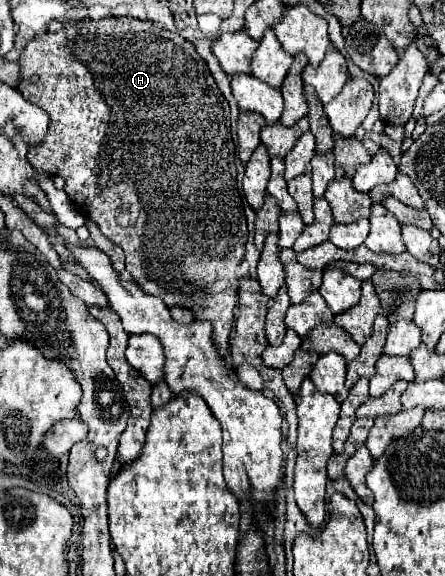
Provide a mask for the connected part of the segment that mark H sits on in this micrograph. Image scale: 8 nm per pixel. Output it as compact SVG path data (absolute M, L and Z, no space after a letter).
M105 17L99 21L83 19L73 23L71 27L63 27L55 33L43 33L41 37L33 37L25 49L21 51L19 57L19 93L39 105L43 111L49 113L49 129L47 135L37 143L35 147L29 147L27 159L37 171L45 171L47 175L59 175L65 179L67 195L73 201L73 205L97 227L101 233L119 245L125 255L125 269L127 273L137 281L137 285L159 299L165 301L167 307L181 305L189 307L199 321L211 321L213 323L213 333L215 333L215 345L221 351L221 355L227 355L229 347L229 331L231 323L235 319L235 293L237 293L237 277L235 269L243 259L245 253L245 241L247 241L247 223L245 223L245 213L242 199L237 191L237 167L235 167L235 143L231 139L231 127L229 127L229 103L221 95L211 71L207 69L207 63L197 55L193 43L183 39L177 33L171 33L167 29L157 29L149 21L139 21L131 17Z

